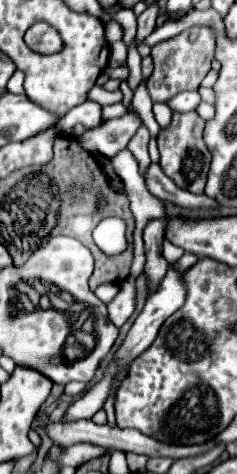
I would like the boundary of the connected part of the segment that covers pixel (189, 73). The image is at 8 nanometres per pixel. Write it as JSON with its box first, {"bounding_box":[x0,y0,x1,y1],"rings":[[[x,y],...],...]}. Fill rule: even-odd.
{"bounding_box":[147,26,217,102],"rings":[[[207,26],[195,28],[153,46],[151,58],[155,62],[155,70],[147,82],[153,102],[169,102],[175,94],[183,90],[199,90],[201,80],[211,70],[211,62],[215,60],[215,44],[217,44],[215,34]],[[195,28],[198,34],[195,34]]]}

